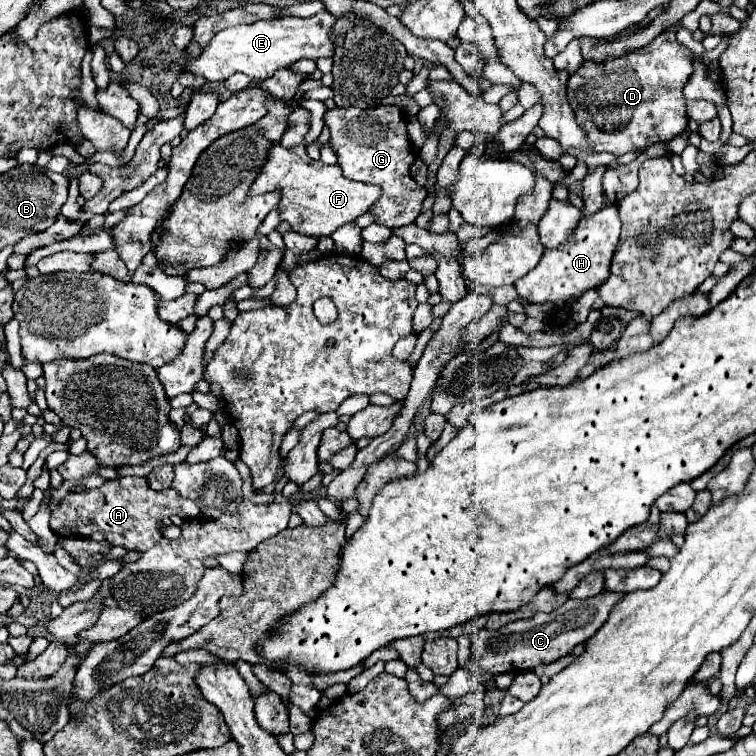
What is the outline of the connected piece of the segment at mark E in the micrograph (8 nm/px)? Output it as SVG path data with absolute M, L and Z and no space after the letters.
M322 11L312 17L282 17L282 19L266 19L250 25L238 25L226 31L220 31L198 57L190 57L182 63L184 71L204 75L208 81L226 81L236 71L250 75L254 81L268 79L276 69L282 69L302 57L318 59L330 57L334 53L334 45L328 39L328 31L334 25L334 17L328 11Z

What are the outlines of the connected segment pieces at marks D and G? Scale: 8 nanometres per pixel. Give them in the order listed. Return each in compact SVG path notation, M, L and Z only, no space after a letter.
M668 29L666 33L660 33L650 45L636 49L634 53L620 57L618 61L612 61L612 65L584 65L568 79L568 101L570 107L576 113L578 125L586 129L586 135L590 135L590 141L594 141L594 149L598 153L608 151L616 157L646 149L648 145L670 141L672 137L680 135L688 127L688 115L686 115L686 99L682 95L682 87L688 81L692 73L692 51L686 49L676 41L676 33Z
M382 105L376 109L330 109L324 113L324 121L330 127L330 143L338 155L338 165L344 175L352 181L374 183L382 187L382 197L370 213L378 217L380 225L390 229L410 225L420 215L426 189L420 187L412 175L410 167L416 161L416 153L406 137L406 117L396 105Z

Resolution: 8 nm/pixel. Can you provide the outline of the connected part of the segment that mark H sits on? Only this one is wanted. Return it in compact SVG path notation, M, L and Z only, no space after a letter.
M614 205L600 209L598 213L584 217L574 237L562 245L562 249L546 249L540 263L514 285L518 295L532 303L552 303L552 317L558 323L566 323L572 313L572 301L586 289L594 289L610 275L610 261L620 237L620 217Z

